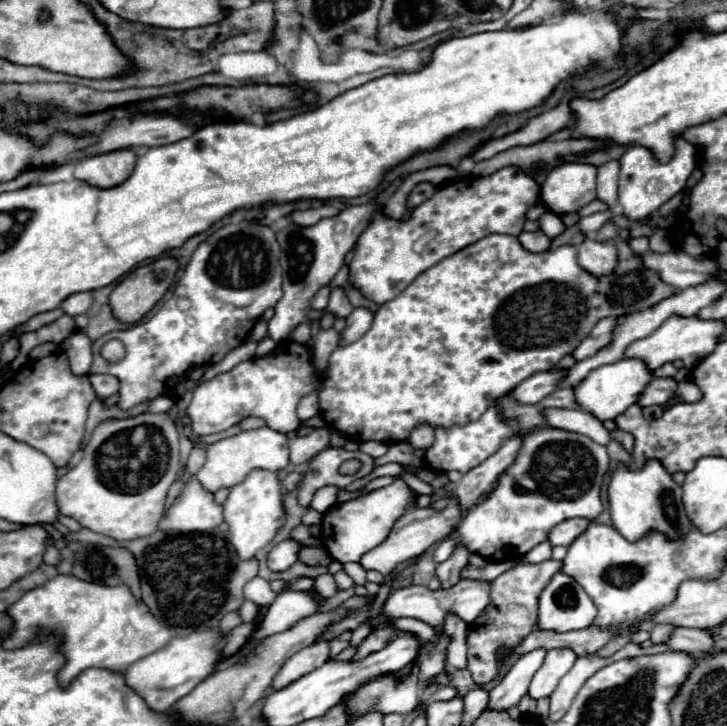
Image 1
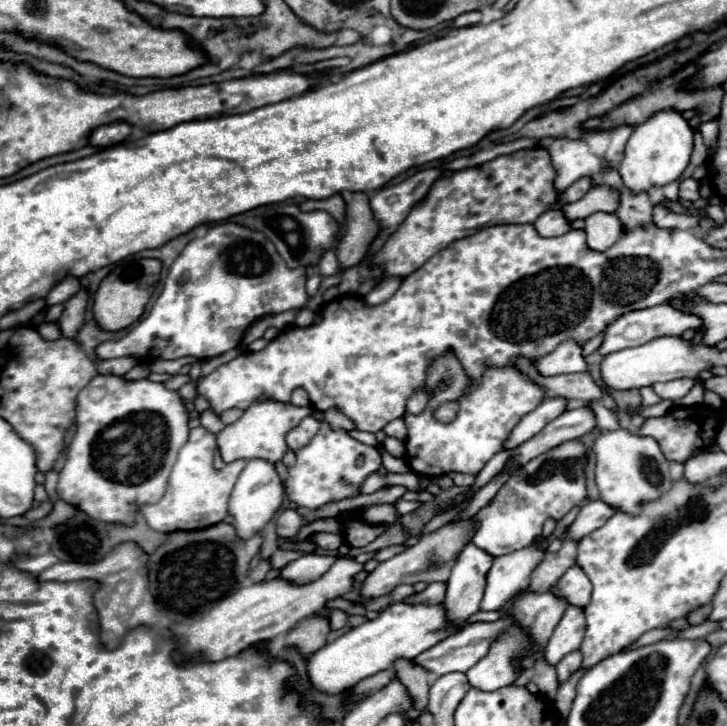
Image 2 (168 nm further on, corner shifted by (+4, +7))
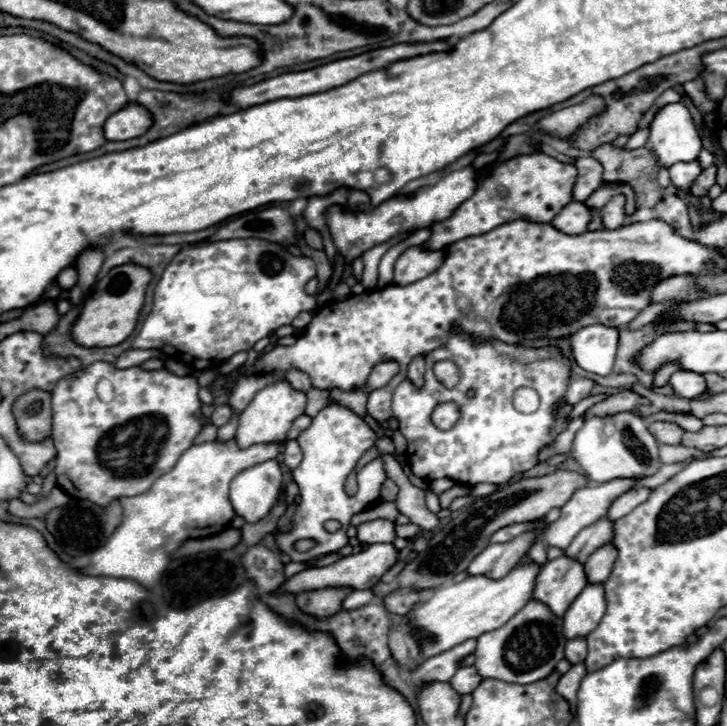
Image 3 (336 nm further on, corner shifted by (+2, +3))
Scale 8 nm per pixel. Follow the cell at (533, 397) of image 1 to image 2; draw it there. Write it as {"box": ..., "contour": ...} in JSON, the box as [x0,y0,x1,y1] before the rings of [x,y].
{"box":[536,339,588,375],"contour":[[[568,339],[564,343],[560,343],[552,353],[542,357],[536,367],[542,375],[588,371],[588,363],[582,355],[582,345],[574,339]]]}

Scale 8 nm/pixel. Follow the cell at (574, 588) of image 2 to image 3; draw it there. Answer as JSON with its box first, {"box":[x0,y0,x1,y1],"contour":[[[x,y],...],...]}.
{"box":[584,543,616,583],"contour":[[[606,543],[604,547],[600,547],[598,551],[594,551],[588,561],[584,563],[584,571],[586,571],[586,581],[588,583],[604,583],[612,571],[612,563],[616,559],[616,549]]]}

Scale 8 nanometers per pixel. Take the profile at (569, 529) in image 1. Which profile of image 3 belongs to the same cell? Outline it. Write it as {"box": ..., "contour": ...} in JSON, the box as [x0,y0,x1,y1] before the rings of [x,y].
{"box":[606,487,650,521],"contour":[[[644,487],[630,489],[628,493],[620,495],[620,497],[618,497],[610,507],[608,507],[606,517],[608,517],[610,521],[616,521],[616,519],[628,515],[634,507],[638,507],[640,503],[644,503],[644,501],[648,499],[648,493],[650,493],[650,489],[644,489]]]}

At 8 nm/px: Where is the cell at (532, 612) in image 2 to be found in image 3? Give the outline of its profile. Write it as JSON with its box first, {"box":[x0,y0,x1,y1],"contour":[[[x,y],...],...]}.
{"box":[532,557,586,617],"contour":[[[560,557],[542,567],[540,577],[536,577],[536,593],[532,593],[532,597],[536,597],[536,601],[544,601],[556,617],[562,617],[584,587],[586,575],[582,563]]]}

